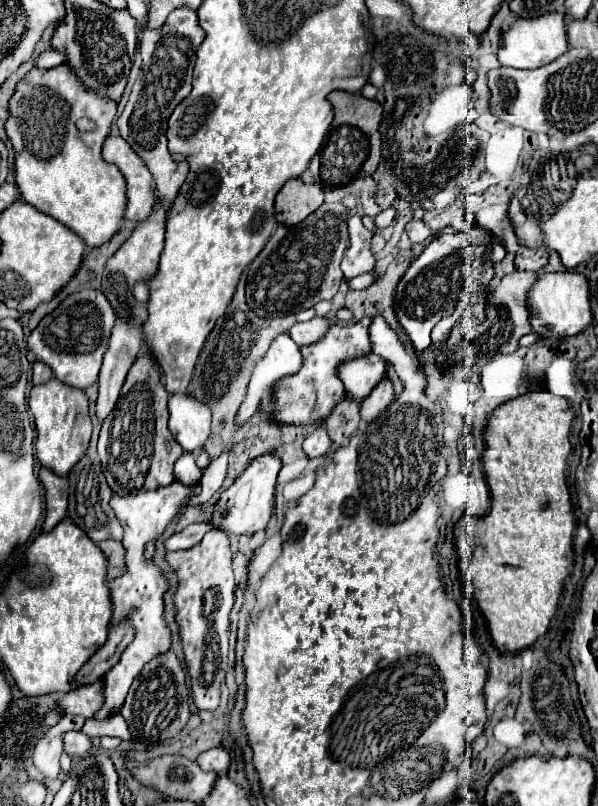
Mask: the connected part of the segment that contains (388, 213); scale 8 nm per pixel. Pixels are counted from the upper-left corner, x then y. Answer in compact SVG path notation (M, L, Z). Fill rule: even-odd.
M392 207L384 209L382 213L378 213L378 215L374 217L374 225L376 225L376 229L388 227L388 225L392 223L392 219L394 219L394 217L396 217L396 209L392 209Z

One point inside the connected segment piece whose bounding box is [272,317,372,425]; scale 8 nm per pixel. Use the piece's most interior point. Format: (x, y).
(308, 396)

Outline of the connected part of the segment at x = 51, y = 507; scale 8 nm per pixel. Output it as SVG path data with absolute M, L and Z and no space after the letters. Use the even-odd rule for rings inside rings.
M40 467L38 477L44 485L44 503L46 503L46 515L44 515L42 527L44 527L44 531L52 531L54 525L66 517L68 481L66 481L66 477L60 477L46 467Z

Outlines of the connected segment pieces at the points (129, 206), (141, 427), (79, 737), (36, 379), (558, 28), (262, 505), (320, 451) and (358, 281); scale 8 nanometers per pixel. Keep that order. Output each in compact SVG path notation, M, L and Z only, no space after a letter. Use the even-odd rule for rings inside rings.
M108 137L102 147L102 157L104 161L116 165L120 173L126 179L126 219L134 219L136 223L148 217L152 205L154 205L154 181L152 175L148 173L148 167L140 157L132 151L132 147L122 139L122 137Z
M150 353L136 359L126 383L122 387L120 401L104 421L98 439L98 455L106 473L108 485L114 493L130 495L138 491L150 491L174 481L174 463L184 453L168 431L168 393L162 385L162 375Z
M66 731L64 733L64 751L68 755L84 755L90 749L90 739L82 731Z
M34 361L34 367L32 367L32 383L34 385L40 385L44 381L48 381L52 377L52 369L48 365L44 365L42 361Z
M546 13L532 19L518 17L502 37L502 45L498 49L500 65L508 65L516 69L536 69L538 65L546 65L548 61L554 61L556 57L560 57L560 53L566 53L568 49L564 29L566 27L562 13Z
M272 453L262 455L252 459L244 473L240 473L236 477L236 481L222 491L220 499L214 505L214 513L212 519L208 521L208 525L212 529L230 533L230 535L254 535L256 531L266 529L270 517L272 517L272 503L274 503L274 485L276 485L276 475L280 471L280 459Z
M316 429L314 433L310 433L304 439L304 453L314 459L314 457L322 457L326 451L330 449L330 437L326 433L326 429Z
M374 273L360 275L360 277L356 277L356 279L350 279L350 281L348 281L348 287L350 287L350 289L366 289L368 285L374 283L374 279L376 279Z

